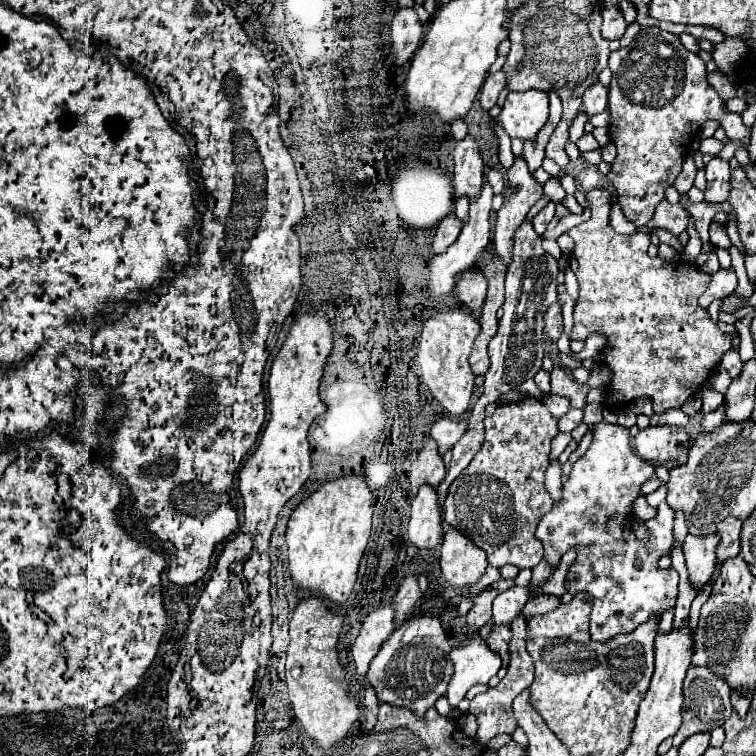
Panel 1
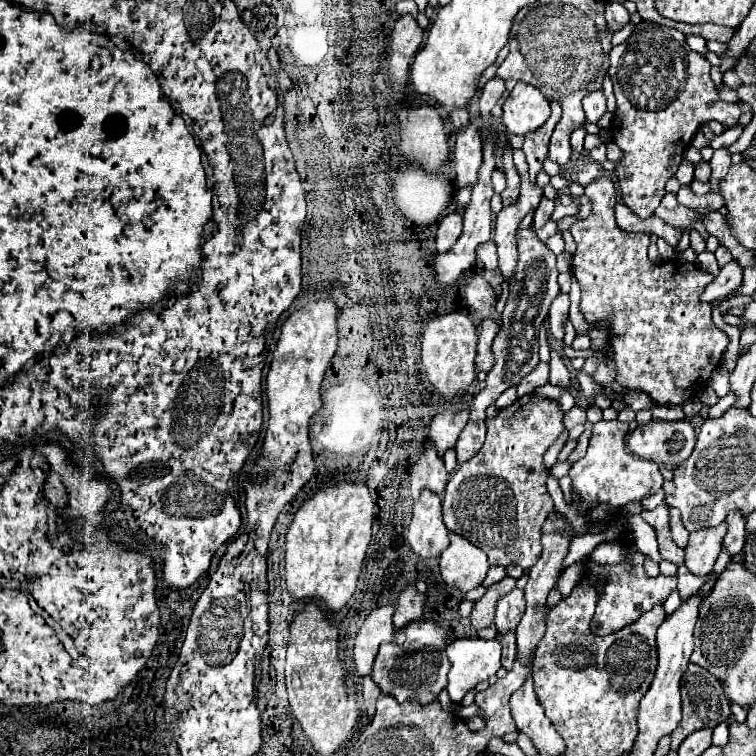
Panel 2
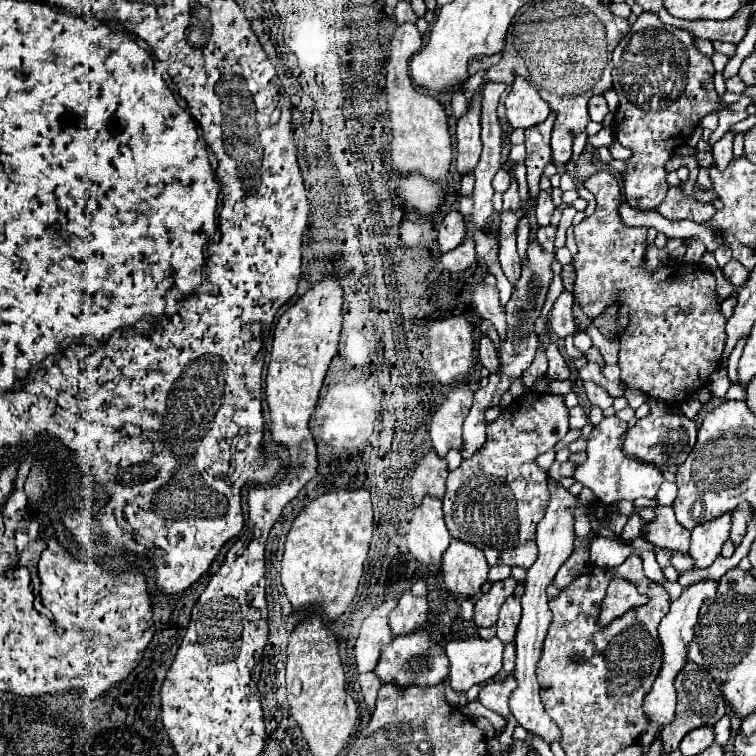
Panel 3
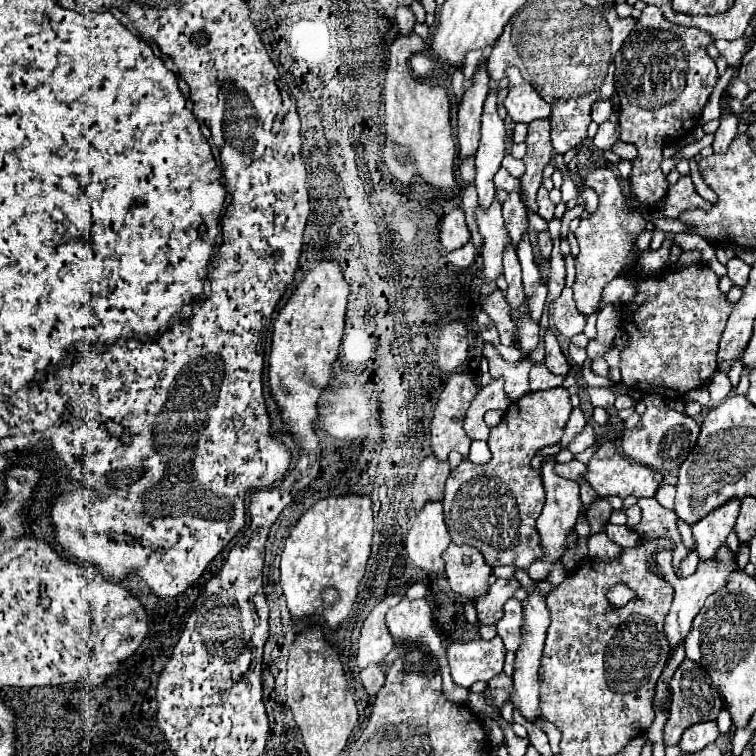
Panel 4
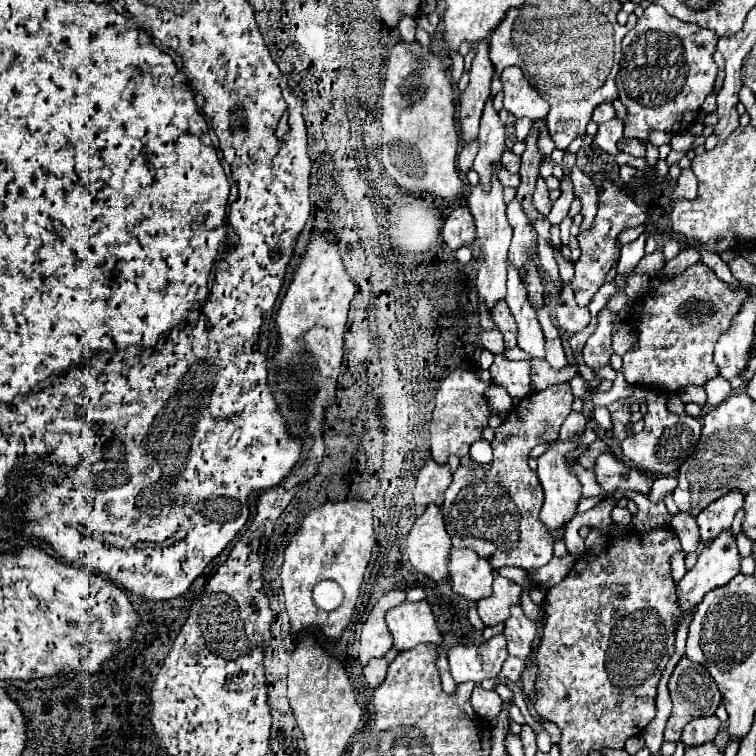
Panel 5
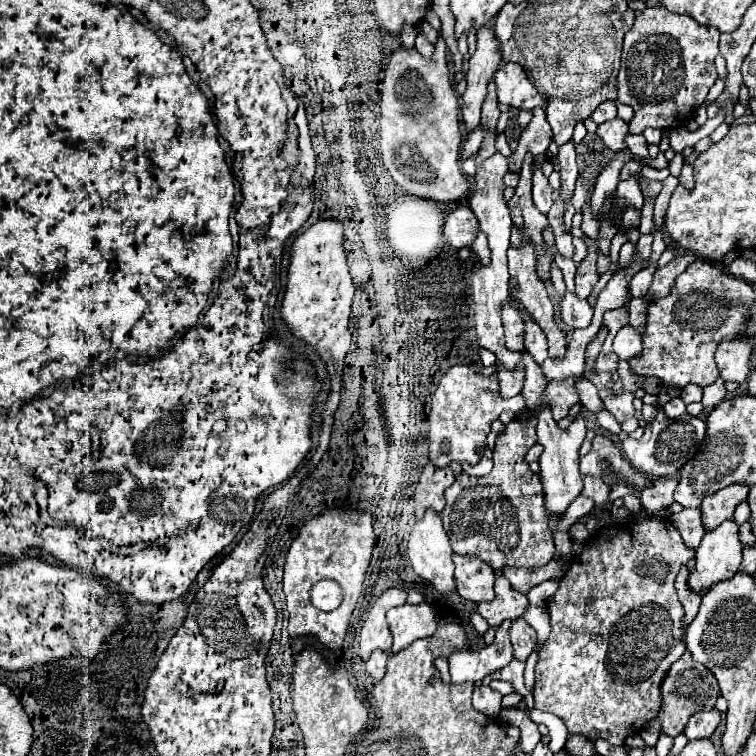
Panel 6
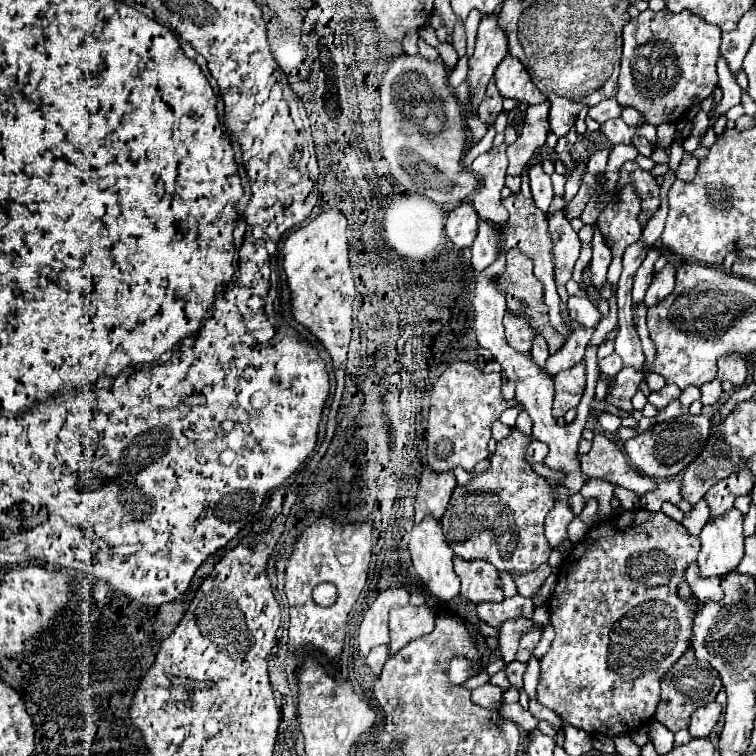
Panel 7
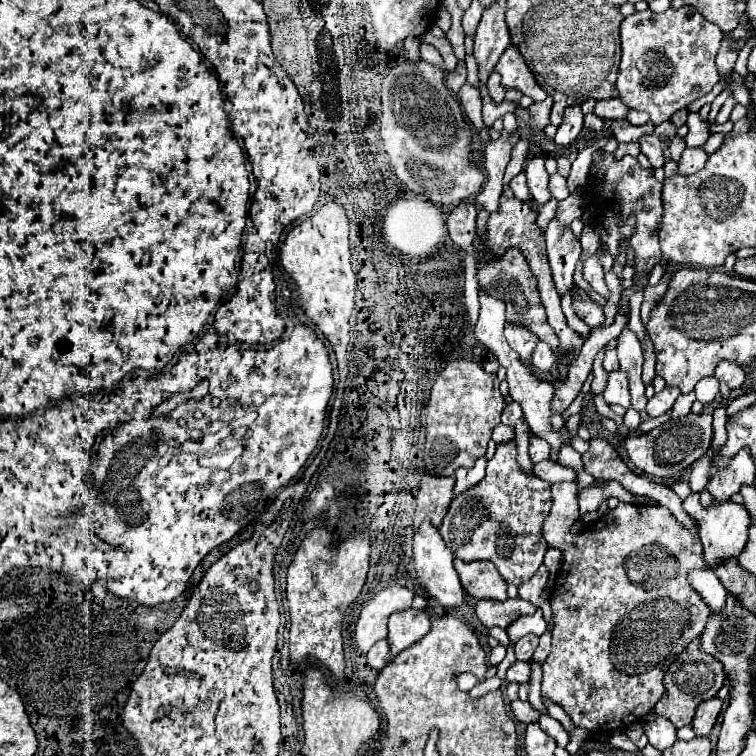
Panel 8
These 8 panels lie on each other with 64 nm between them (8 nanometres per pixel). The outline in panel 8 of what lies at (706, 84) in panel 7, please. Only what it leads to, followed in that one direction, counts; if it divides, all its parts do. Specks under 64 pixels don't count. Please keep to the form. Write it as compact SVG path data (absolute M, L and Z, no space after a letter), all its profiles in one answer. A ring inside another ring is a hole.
M684 6L680 10L668 8L662 14L654 14L652 10L636 12L628 18L624 18L620 28L620 40L622 40L622 60L620 60L620 72L616 80L618 98L634 110L644 110L650 114L652 124L662 124L664 120L670 120L672 114L686 108L694 100L708 94L718 82L720 74L716 68L716 54L720 48L724 34L718 26L702 18L692 6Z

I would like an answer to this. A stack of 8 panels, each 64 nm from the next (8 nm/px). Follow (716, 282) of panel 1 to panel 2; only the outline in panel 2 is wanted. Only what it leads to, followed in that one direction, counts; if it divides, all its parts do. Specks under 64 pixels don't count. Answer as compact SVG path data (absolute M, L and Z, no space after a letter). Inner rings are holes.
M732 260L730 264L720 268L720 274L706 286L706 290L700 296L700 302L714 302L716 298L722 298L730 292L734 292L742 284L742 266Z

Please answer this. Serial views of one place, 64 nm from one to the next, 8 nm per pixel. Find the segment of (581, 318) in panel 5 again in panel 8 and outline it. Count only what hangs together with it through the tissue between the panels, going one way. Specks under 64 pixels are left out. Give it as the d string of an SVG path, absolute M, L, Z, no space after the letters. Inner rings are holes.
M574 300L572 302L572 308L574 308L574 312L590 326L590 328L594 328L594 326L600 326L602 322L604 322L604 314L602 314L602 308L600 306L596 306L594 302L582 302L582 300Z

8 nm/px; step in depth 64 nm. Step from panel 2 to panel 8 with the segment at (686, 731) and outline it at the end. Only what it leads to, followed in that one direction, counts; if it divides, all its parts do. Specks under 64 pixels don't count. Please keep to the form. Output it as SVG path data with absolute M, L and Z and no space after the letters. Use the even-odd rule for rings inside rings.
M694 640L694 642L690 642L690 646L686 646L686 650L676 658L676 662L666 672L664 696L656 704L656 714L668 718L676 728L688 726L692 722L696 706L704 700L714 698L718 694L718 690L722 688L724 680L726 680L726 676L724 676L722 664L716 662L712 656L702 654L698 648L698 640Z

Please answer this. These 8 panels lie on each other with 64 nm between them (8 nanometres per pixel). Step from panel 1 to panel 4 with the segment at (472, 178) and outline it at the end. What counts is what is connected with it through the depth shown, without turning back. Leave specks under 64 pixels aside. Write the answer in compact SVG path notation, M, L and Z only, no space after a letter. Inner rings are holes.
M480 68L474 74L474 86L466 90L464 100L458 108L458 158L470 158L478 150L480 142L480 116L482 104L488 94L488 74L486 68Z

